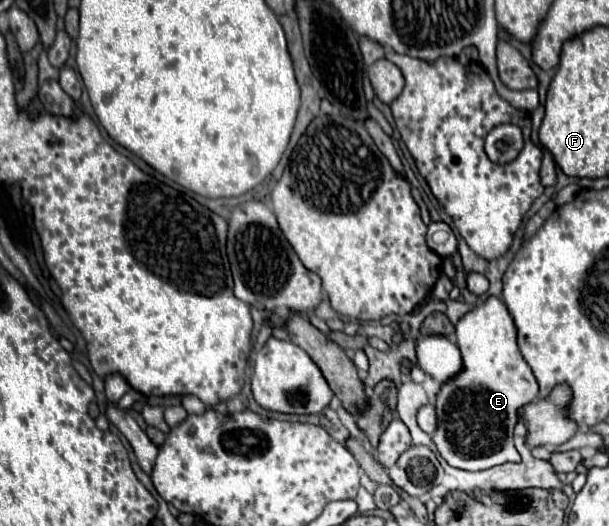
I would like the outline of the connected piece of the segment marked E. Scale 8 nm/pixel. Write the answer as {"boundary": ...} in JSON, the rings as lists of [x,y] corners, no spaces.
{"boundary":[[[490,296],[484,304],[472,308],[458,320],[456,338],[462,352],[462,370],[442,384],[434,400],[436,432],[432,442],[438,454],[450,466],[468,472],[520,460],[514,446],[514,428],[520,420],[520,408],[538,398],[538,382],[518,350],[516,328],[506,304]]]}

